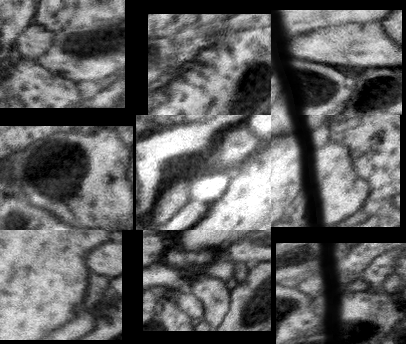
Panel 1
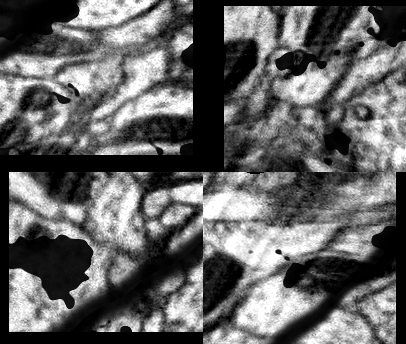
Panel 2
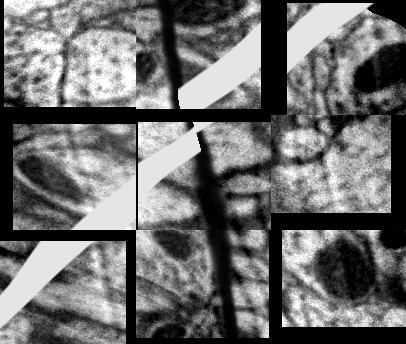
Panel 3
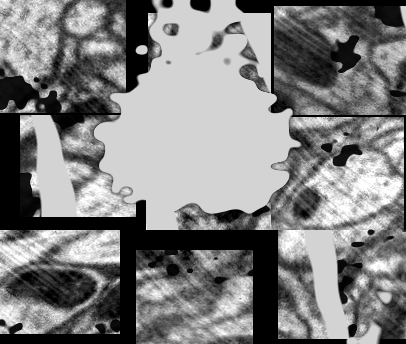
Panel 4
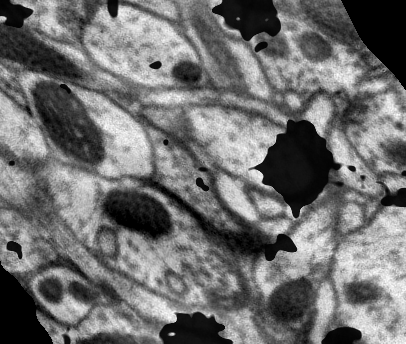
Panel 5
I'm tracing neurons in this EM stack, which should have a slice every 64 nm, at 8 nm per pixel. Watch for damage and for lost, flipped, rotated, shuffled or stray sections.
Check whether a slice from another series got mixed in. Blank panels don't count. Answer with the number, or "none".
none

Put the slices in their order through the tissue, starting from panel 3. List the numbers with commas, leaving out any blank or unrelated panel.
3, 1, 4, 2, 5

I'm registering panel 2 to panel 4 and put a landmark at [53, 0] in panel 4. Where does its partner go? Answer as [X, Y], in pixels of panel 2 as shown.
[99, 253]

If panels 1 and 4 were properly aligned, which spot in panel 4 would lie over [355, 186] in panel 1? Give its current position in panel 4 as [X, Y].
[391, 180]

